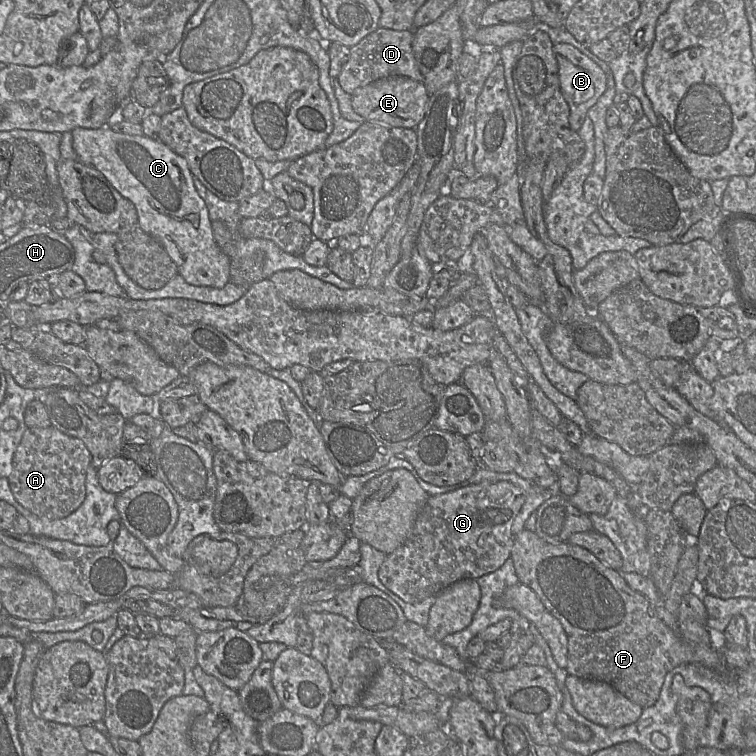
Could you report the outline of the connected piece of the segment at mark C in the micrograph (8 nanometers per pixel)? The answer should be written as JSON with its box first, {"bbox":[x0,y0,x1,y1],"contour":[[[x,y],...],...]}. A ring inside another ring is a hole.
{"bbox":[72,126,230,287],"contour":[[[109,126],[97,129],[83,127],[72,131],[73,149],[78,160],[100,171],[111,185],[136,207],[138,226],[156,238],[178,267],[178,273],[195,286],[224,287],[230,280],[230,258],[217,245],[212,222],[205,201],[194,184],[194,176],[187,161],[159,139],[143,135],[128,135],[115,132]]]}

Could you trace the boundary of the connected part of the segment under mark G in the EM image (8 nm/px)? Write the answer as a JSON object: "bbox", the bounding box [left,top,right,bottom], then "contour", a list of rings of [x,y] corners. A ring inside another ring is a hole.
{"bbox":[381,481,526,603],"contour":[[[484,481],[431,495],[407,540],[382,563],[381,581],[404,601],[417,603],[459,580],[496,571],[511,557],[512,525],[526,499],[524,490],[508,481]]]}

